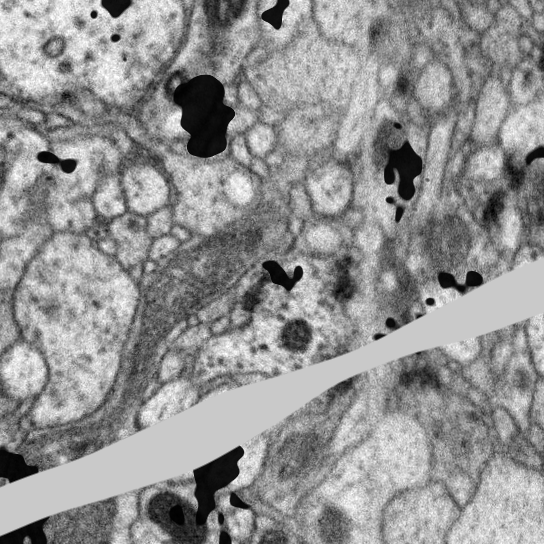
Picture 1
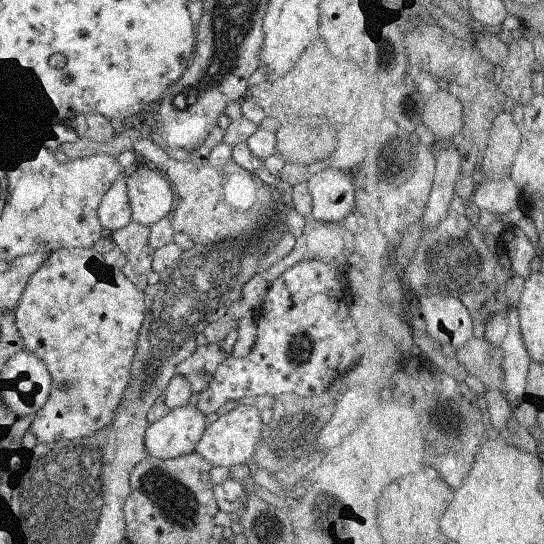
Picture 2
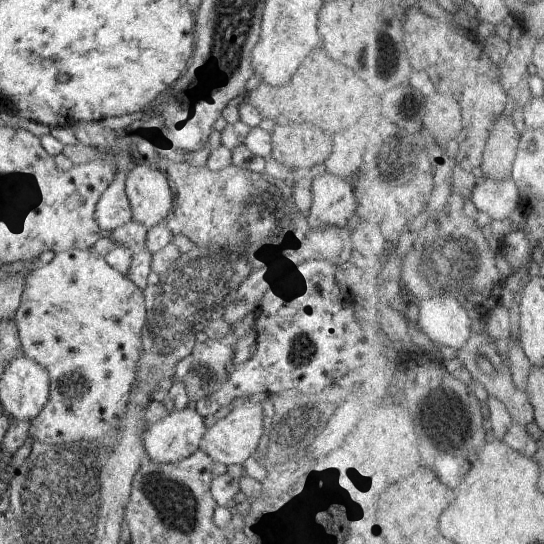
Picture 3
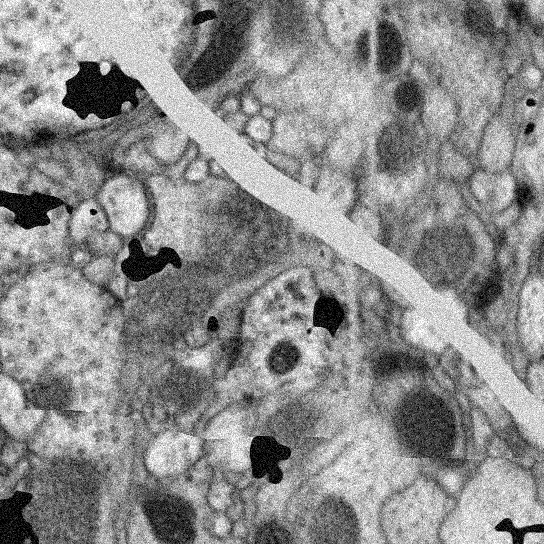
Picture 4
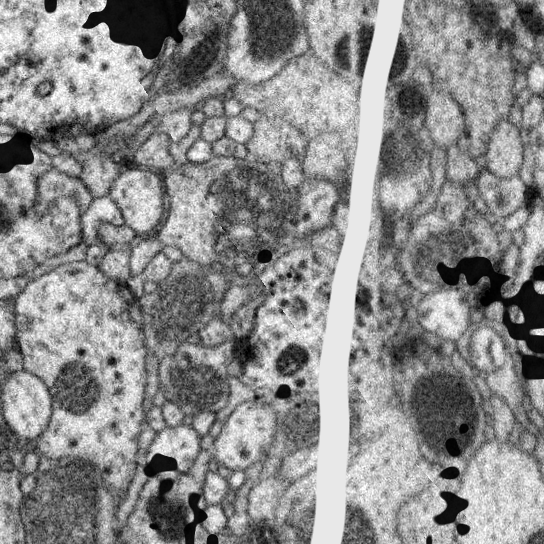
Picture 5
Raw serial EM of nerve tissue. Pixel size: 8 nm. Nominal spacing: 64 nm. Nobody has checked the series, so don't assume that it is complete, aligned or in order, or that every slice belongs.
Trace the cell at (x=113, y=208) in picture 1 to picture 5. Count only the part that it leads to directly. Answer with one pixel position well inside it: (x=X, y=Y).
(x=104, y=210)

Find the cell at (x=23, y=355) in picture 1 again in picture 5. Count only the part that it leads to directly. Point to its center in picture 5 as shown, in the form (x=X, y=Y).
(x=27, y=406)

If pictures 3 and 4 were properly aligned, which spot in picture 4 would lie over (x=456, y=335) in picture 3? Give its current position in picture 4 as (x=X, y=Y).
(x=438, y=341)

